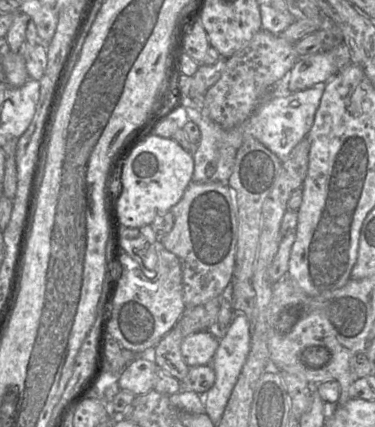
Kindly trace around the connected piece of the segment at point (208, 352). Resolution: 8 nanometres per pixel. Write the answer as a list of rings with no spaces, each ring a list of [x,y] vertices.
[[[214,329],[192,333],[181,343],[181,355],[188,367],[209,365],[218,348],[221,334]]]

